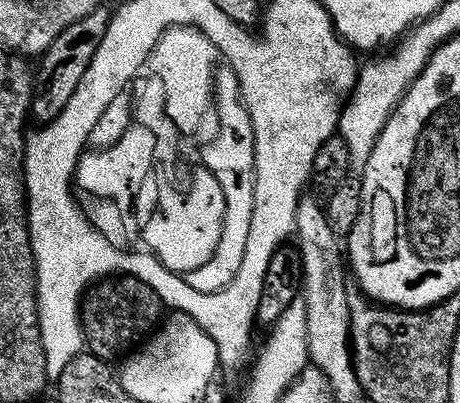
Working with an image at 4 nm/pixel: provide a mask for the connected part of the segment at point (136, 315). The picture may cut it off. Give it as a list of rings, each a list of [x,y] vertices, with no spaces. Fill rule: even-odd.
[[[135,277],[103,279],[86,290],[80,306],[82,340],[93,357],[107,363],[125,358],[143,339],[149,338],[164,317],[160,295]]]

